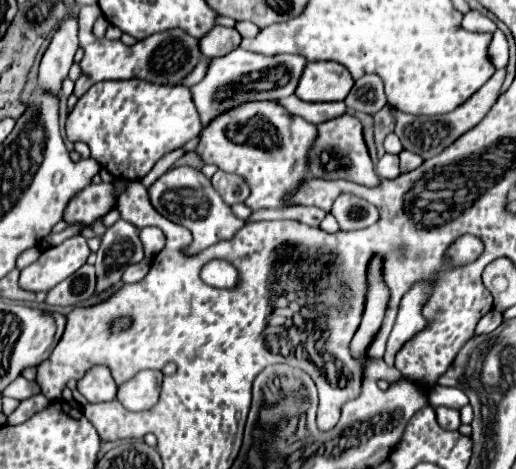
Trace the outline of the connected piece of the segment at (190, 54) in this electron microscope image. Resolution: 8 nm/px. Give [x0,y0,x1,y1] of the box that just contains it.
[74,28,202,98]

